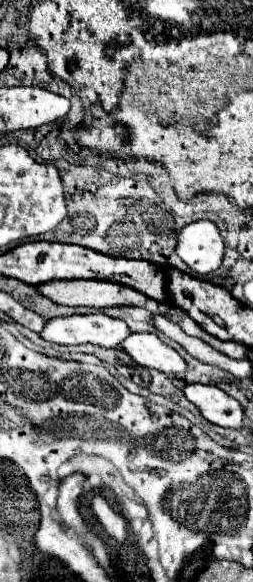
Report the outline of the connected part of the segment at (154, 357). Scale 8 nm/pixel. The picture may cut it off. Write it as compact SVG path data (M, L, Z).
M130 333L118 349L128 353L138 365L156 369L164 375L178 375L186 371L186 361L154 333Z

